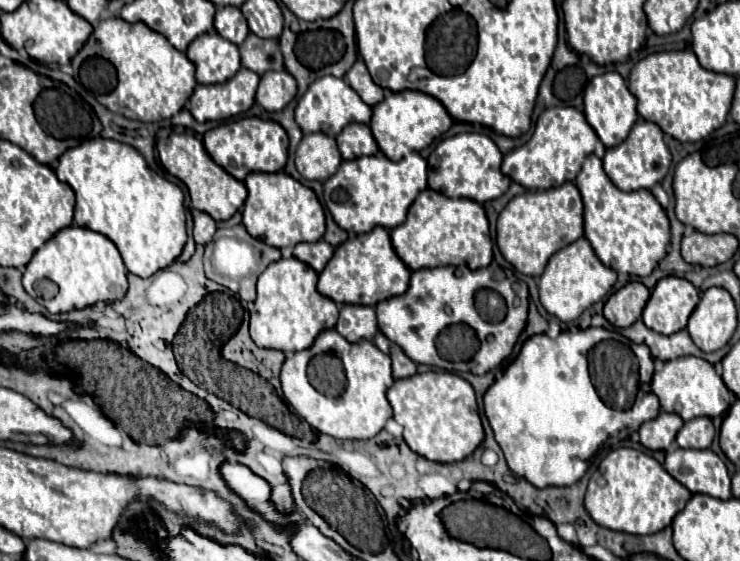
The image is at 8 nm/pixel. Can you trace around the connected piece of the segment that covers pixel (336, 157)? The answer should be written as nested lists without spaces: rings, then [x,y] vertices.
[[[325,133],[303,135],[297,147],[297,153],[295,153],[297,171],[305,179],[325,181],[327,177],[331,177],[337,171],[341,161],[343,157],[339,153],[335,139]]]

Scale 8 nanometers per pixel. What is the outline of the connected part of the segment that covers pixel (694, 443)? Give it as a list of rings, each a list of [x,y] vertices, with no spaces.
[[[697,417],[681,427],[681,431],[677,433],[677,445],[691,449],[707,449],[713,437],[715,437],[713,421],[709,417]]]

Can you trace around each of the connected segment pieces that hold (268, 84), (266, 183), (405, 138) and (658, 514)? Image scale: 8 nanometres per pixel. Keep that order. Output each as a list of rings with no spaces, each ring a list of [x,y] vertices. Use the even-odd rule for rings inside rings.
[[[267,71],[261,75],[255,101],[267,111],[281,111],[297,93],[297,83],[287,71]]]
[[[285,171],[247,175],[245,187],[249,195],[243,205],[243,225],[255,239],[281,249],[295,247],[303,241],[319,241],[323,237],[325,213],[317,195]]]
[[[387,91],[385,99],[373,107],[373,117],[369,121],[369,127],[373,131],[373,137],[379,145],[379,149],[393,161],[401,159],[409,151],[421,151],[427,145],[431,145],[437,137],[441,137],[449,127],[453,119],[441,105],[441,101],[433,99],[431,95],[425,95],[421,91]]]
[[[619,447],[599,463],[597,473],[589,479],[585,509],[601,527],[633,535],[649,535],[671,525],[673,517],[689,499],[691,491],[673,479],[655,457],[637,449]],[[599,477],[605,485],[599,485]]]

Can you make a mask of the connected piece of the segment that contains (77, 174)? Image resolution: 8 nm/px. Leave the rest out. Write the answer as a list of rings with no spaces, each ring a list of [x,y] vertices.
[[[103,137],[87,139],[77,147],[67,149],[59,157],[55,173],[59,181],[67,181],[75,191],[77,197],[75,223],[109,237],[121,251],[121,257],[129,273],[135,273],[139,277],[151,277],[159,269],[169,267],[179,257],[187,241],[183,191],[177,183],[171,183],[161,175],[157,175],[155,171],[151,171],[147,161],[135,147],[115,139],[103,139]]]

